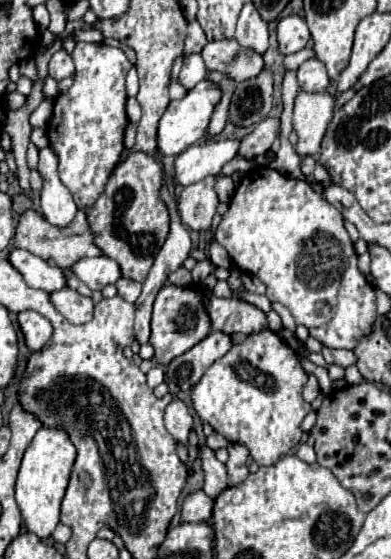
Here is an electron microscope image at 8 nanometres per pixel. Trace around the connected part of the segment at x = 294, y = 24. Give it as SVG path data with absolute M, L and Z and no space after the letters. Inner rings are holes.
M288 16L278 22L278 42L284 56L302 50L310 40L310 30L306 20L300 16Z

